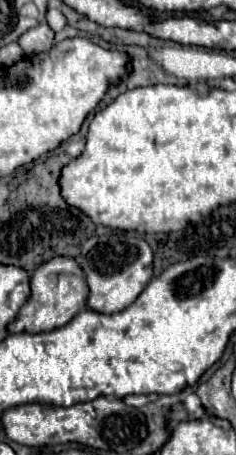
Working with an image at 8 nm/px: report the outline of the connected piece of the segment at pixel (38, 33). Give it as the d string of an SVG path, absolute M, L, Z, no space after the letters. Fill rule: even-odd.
M41 23L41 25L25 31L19 37L19 45L25 51L25 55L37 55L37 53L53 47L53 37L55 37L55 33L51 31L51 27L47 23Z

